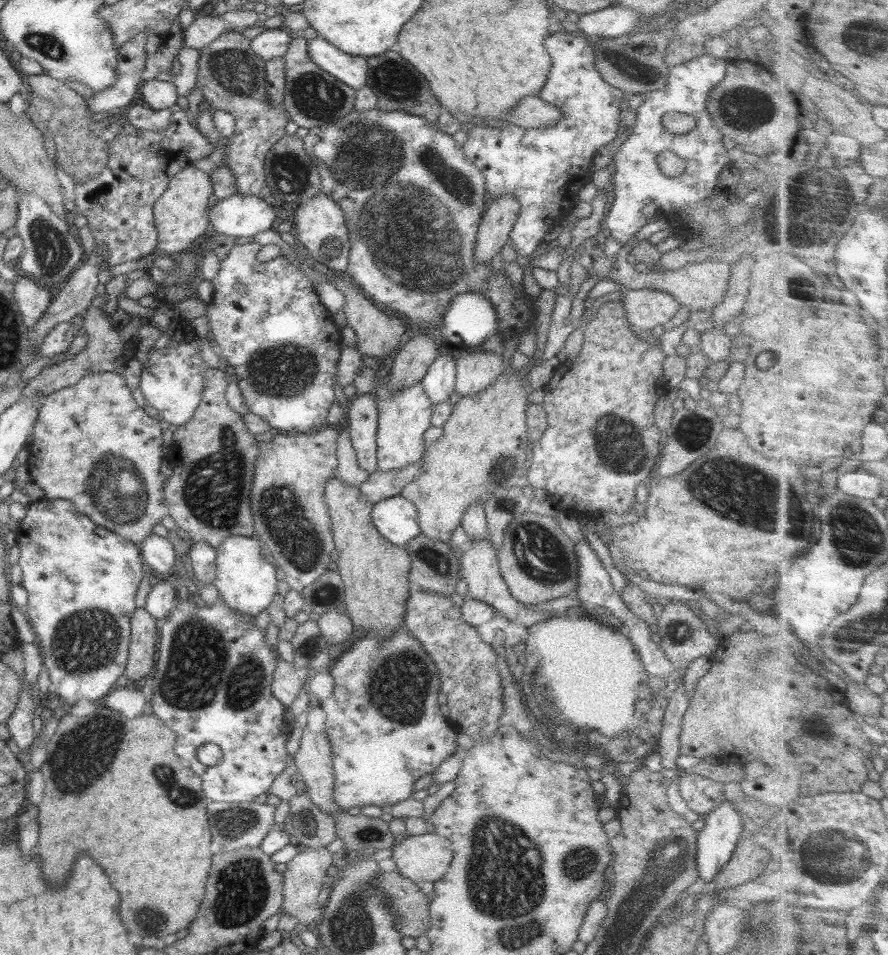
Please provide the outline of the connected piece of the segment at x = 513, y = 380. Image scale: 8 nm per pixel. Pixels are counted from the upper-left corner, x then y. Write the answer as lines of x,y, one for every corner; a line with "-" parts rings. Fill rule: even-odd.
505,370
503,373
499,374
499,377
490,386
487,386
479,393
472,396
460,396
458,403
453,406
452,414
443,426
443,435
438,438
432,446
428,446
426,449
425,455
422,459
423,472
421,472
420,476
410,482
408,486
405,486
400,494
405,499
410,499
410,502
412,502
412,504
414,504
417,508
419,514
417,520
419,521
419,527
422,535
429,536
430,539
448,543
452,536
452,532
454,532
456,527
461,524
464,511
466,511
470,505
473,505
474,503
484,504
493,495
493,492
499,490
500,487
510,488
528,485
527,472
531,463
530,458
528,458
528,454
530,454
531,449
529,436
527,435
526,422
527,404
529,403
527,397
528,393
529,390
525,386
525,383
521,380
520,376
516,374
506,374

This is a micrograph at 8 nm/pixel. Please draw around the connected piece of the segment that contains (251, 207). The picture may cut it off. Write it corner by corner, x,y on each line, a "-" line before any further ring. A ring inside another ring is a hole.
234,193
207,208
211,231
228,237
254,237
278,223
275,208
257,196

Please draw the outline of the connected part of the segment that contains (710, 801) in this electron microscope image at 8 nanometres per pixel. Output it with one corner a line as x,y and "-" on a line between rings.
683,772
677,778
679,793
688,808
700,816
712,812
725,800
723,784
694,772

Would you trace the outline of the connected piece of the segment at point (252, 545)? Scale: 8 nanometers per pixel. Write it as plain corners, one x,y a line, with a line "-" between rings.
230,535
226,537
216,551
216,578
215,585
217,597
221,598
231,609
247,614
250,618
259,615
263,610
268,610
278,592
276,566
265,553
264,546
255,536

